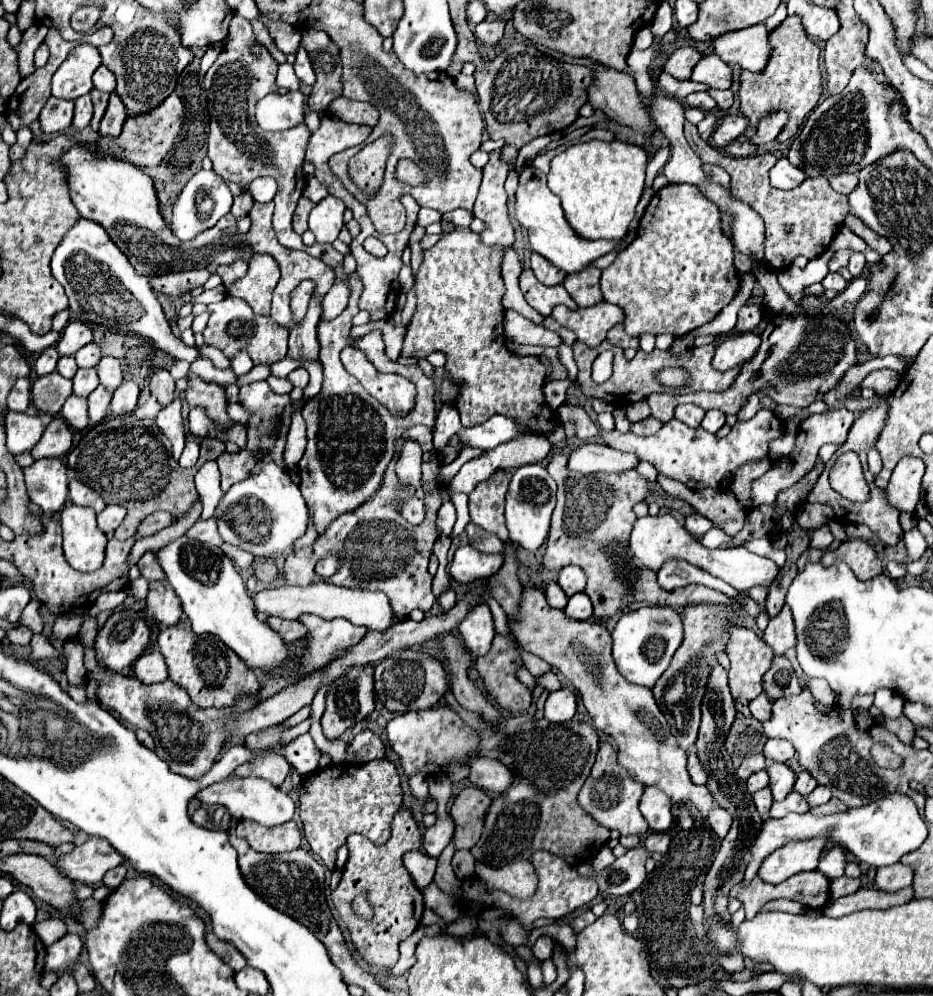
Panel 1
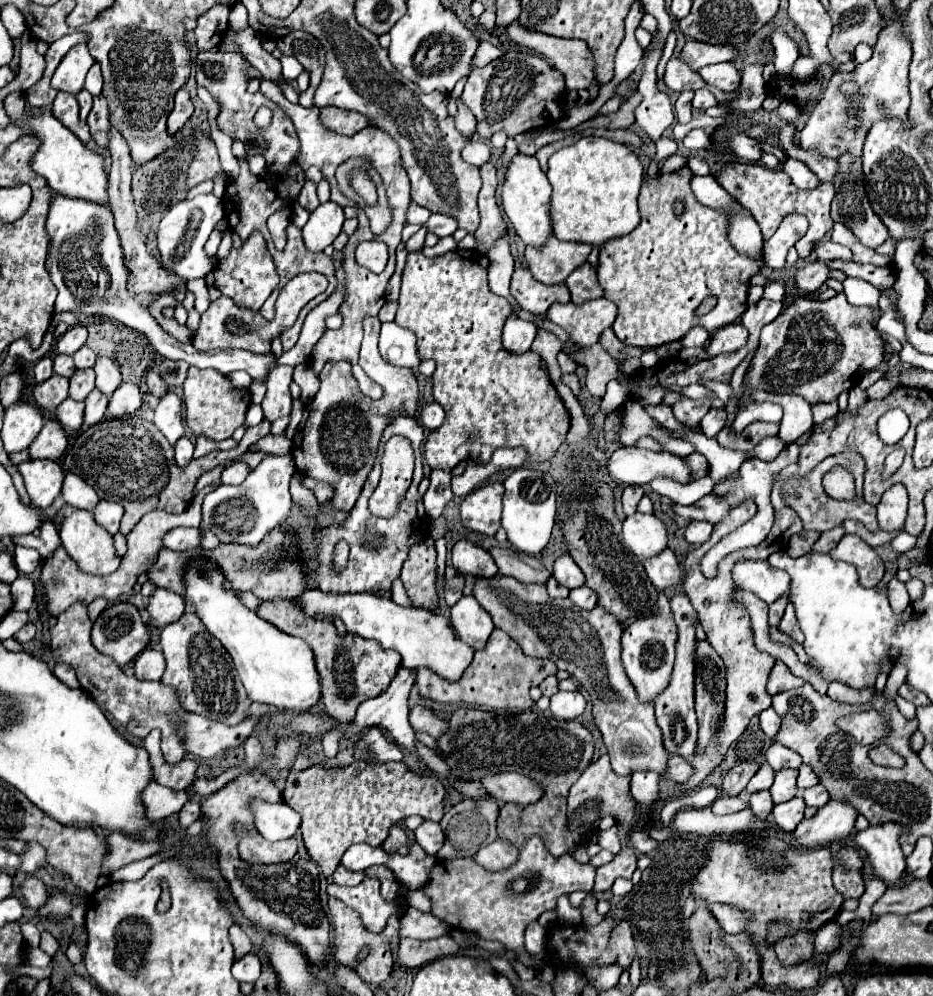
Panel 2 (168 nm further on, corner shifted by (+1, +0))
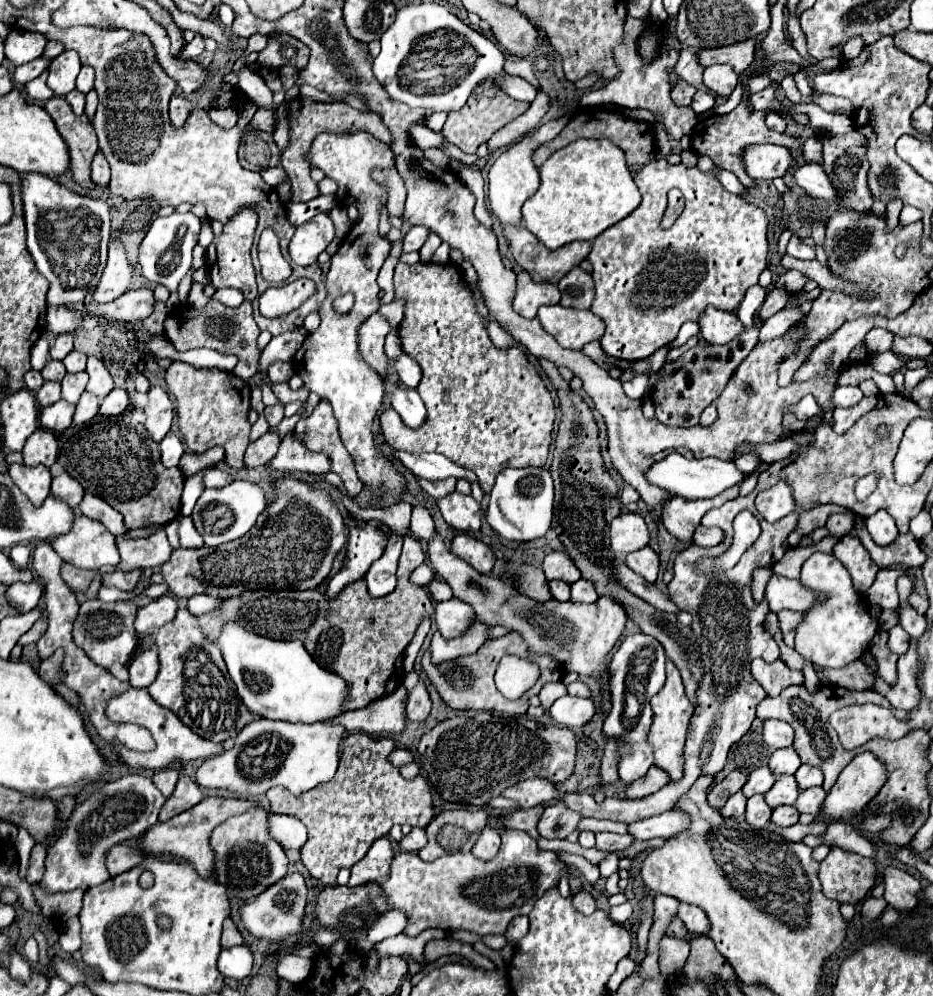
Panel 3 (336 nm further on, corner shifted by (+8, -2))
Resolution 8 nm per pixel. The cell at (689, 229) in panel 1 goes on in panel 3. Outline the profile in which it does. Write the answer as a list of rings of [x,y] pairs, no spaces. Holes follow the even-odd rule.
[[[657,158],[657,160],[651,160],[647,166],[643,166],[641,172],[637,172],[635,184],[637,184],[637,188],[639,188],[639,192],[641,192],[641,196],[643,196],[641,204],[639,204],[627,218],[623,218],[623,220],[617,222],[615,226],[607,228],[603,234],[599,234],[599,236],[593,240],[593,248],[591,248],[589,256],[587,256],[587,260],[589,260],[591,266],[593,266],[593,272],[591,272],[591,274],[593,274],[593,280],[595,280],[595,290],[597,290],[595,302],[593,302],[591,310],[593,310],[595,314],[599,314],[601,320],[605,322],[605,326],[607,326],[607,328],[605,328],[605,334],[603,334],[603,338],[601,338],[601,346],[603,346],[603,350],[605,350],[609,356],[625,358],[625,360],[641,360],[641,358],[647,358],[647,356],[651,356],[655,350],[659,350],[661,346],[671,344],[671,342],[677,338],[677,332],[679,332],[681,324],[687,322],[687,320],[697,322],[697,320],[701,318],[701,314],[705,312],[707,306],[721,308],[721,310],[725,310],[725,312],[735,312],[735,310],[739,308],[739,304],[743,302],[745,292],[747,292],[751,286],[757,284],[759,274],[761,274],[761,272],[765,270],[765,266],[767,266],[767,218],[765,218],[765,212],[763,212],[759,206],[747,204],[741,196],[735,196],[735,194],[727,192],[727,190],[719,184],[719,180],[717,180],[713,174],[705,174],[705,172],[701,172],[699,168],[685,168],[683,164],[671,166],[665,158]],[[671,188],[679,188],[679,190],[683,192],[685,210],[683,210],[683,214],[679,216],[679,220],[677,220],[669,230],[663,230],[663,228],[659,226],[659,222],[661,222],[661,216],[663,216],[663,212],[665,212],[665,208],[667,208],[667,192],[669,192]]]

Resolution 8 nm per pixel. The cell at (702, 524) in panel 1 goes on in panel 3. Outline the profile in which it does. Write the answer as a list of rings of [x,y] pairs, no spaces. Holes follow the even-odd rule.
[[[699,524],[697,530],[695,530],[695,534],[693,534],[693,544],[709,548],[709,546],[719,544],[721,536],[723,536],[723,532],[719,528],[705,528],[705,526]]]

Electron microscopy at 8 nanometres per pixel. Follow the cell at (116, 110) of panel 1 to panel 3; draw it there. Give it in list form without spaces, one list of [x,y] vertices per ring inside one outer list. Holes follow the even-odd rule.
[[[113,238],[109,244],[109,260],[103,272],[103,280],[99,282],[99,288],[93,296],[93,302],[111,302],[117,296],[121,296],[123,292],[133,288],[133,266],[127,260],[127,252],[125,252],[125,244],[121,242],[121,238]]]

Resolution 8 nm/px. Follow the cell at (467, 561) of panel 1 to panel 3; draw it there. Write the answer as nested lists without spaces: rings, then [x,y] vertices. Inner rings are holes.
[[[457,534],[453,538],[451,552],[461,560],[465,560],[467,564],[471,564],[479,574],[489,574],[495,564],[495,554],[491,552],[491,548],[481,540],[465,534]]]

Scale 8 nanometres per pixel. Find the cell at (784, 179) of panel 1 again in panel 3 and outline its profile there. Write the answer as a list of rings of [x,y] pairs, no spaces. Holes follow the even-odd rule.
[[[803,164],[803,166],[795,168],[793,178],[795,178],[795,184],[799,188],[803,188],[809,196],[823,198],[827,202],[837,202],[835,190],[833,190],[831,182],[827,180],[827,174],[823,172],[821,164]]]

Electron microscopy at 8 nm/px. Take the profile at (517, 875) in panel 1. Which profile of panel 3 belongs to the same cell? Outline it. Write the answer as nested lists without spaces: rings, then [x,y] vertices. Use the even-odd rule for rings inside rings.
[[[487,826],[487,828],[481,832],[481,836],[479,836],[479,840],[475,842],[475,846],[473,846],[471,852],[473,852],[479,860],[491,860],[491,858],[495,858],[495,854],[499,852],[499,848],[501,848],[501,836],[499,836],[499,832],[497,832],[495,828]]]

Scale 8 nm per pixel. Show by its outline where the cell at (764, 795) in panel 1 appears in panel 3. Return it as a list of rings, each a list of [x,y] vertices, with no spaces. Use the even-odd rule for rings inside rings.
[[[761,794],[751,796],[747,802],[747,824],[757,830],[765,828],[765,824],[769,822],[769,816],[771,816],[771,808],[767,806],[765,798]]]

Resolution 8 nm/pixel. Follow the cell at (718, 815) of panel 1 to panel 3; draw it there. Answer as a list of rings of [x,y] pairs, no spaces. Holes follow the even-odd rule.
[[[737,792],[725,802],[725,806],[719,812],[725,818],[741,818],[745,814],[745,804],[747,804],[747,798],[741,792]]]

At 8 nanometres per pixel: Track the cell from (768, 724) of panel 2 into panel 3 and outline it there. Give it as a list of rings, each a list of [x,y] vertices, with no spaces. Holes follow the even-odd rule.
[[[765,720],[763,722],[763,740],[769,748],[787,748],[793,744],[793,728],[781,720]]]

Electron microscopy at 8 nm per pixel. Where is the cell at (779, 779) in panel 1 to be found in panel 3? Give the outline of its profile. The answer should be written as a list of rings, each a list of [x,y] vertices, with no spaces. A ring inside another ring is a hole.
[[[783,774],[775,780],[773,788],[765,794],[765,802],[771,806],[771,808],[777,808],[781,804],[793,804],[799,796],[799,788],[795,784],[795,778],[789,776],[789,774]]]

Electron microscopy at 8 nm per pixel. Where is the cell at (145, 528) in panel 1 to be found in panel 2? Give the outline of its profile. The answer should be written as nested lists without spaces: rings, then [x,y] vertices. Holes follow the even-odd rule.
[[[206,486],[204,490],[198,492],[198,496],[192,500],[192,504],[182,512],[182,514],[168,514],[168,512],[162,512],[162,510],[154,510],[150,514],[146,514],[136,526],[134,530],[128,534],[128,552],[126,556],[122,558],[120,562],[120,568],[108,576],[92,576],[92,574],[86,574],[78,568],[78,564],[66,554],[64,548],[58,548],[54,552],[54,556],[50,560],[44,560],[44,566],[42,566],[42,576],[40,576],[40,582],[44,586],[44,596],[46,596],[46,608],[50,614],[60,614],[62,610],[66,610],[70,604],[74,604],[76,600],[82,600],[86,604],[90,604],[94,598],[98,596],[104,596],[106,600],[110,602],[116,602],[120,594],[126,594],[132,590],[132,586],[136,584],[138,576],[148,572],[148,568],[154,564],[154,558],[158,558],[158,550],[162,548],[162,536],[172,530],[172,528],[190,528],[190,526],[200,526],[200,520],[202,520],[202,512],[200,512],[200,506],[202,506],[202,498],[212,492],[214,486]]]

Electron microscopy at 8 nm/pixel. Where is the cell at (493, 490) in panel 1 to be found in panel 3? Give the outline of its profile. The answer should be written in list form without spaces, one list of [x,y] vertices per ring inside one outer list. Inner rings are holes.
[[[453,492],[451,496],[437,500],[437,506],[445,522],[461,532],[479,532],[481,522],[485,518],[481,502],[477,502],[473,496],[465,496],[459,492]]]

